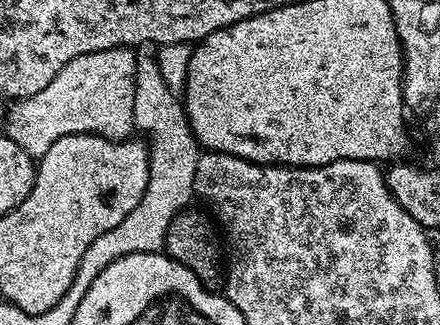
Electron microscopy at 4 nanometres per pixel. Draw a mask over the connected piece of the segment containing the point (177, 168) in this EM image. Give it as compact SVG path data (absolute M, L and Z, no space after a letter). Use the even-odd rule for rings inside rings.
M150 49L137 56L136 81L134 82L134 125L148 138L150 153L150 180L144 197L116 225L117 231L126 231L126 239L134 239L134 247L118 247L123 255L135 255L141 251L161 252L166 246L168 227L178 215L174 207L187 206L189 199L195 198L194 178L200 158L200 144L190 127L183 100L164 83L157 67L155 52ZM151 51L151 52L150 52Z

